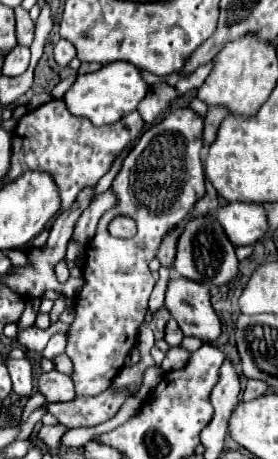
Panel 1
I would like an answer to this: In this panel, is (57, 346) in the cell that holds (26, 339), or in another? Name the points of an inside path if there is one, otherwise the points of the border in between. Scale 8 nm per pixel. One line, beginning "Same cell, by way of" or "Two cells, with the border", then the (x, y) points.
Two cells, with the border (42, 354), (45, 350), (45, 347), (47, 347), (47, 343), (49, 343), (49, 339), (51, 339), (51, 337), (53, 337), (55, 333), (66, 333)

